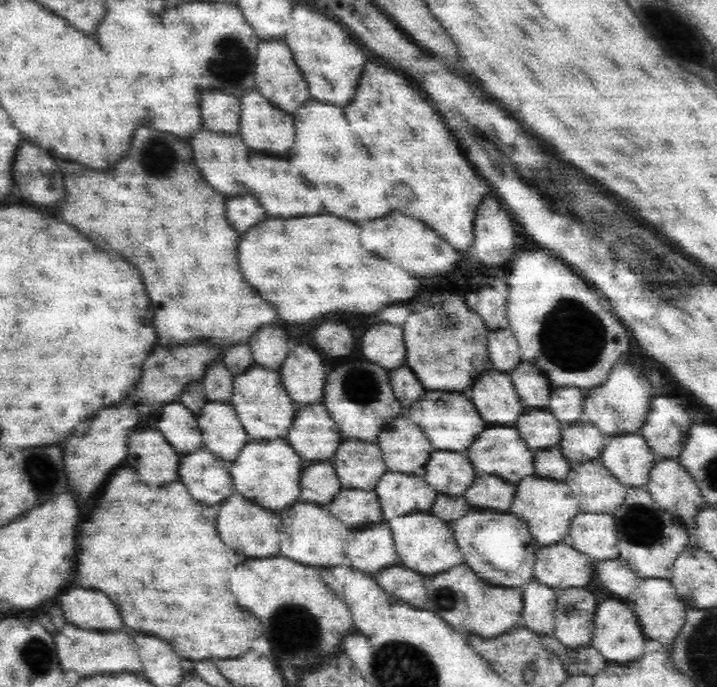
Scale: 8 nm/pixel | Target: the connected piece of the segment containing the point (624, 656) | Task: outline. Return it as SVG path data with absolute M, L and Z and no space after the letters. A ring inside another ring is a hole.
M597 600L594 610L593 635L591 647L593 647L602 658L609 664L623 664L627 661L633 661L636 657L643 654L644 634L634 611L620 600Z

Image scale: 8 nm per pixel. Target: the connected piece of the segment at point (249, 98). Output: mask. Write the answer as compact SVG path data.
M256 90L246 94L241 98L242 103L242 118L241 129L237 132L252 148L262 148L259 152L274 152L274 154L290 154L292 146L298 140L298 129L294 113L284 109L280 110L274 102L258 93Z

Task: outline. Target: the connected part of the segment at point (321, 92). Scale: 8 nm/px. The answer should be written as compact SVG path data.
M298 4L291 10L290 24L286 26L284 37L294 52L294 59L302 74L310 84L312 97L342 108L354 100L358 80L366 64L366 54L360 42L346 28L346 25L338 23L322 8Z

